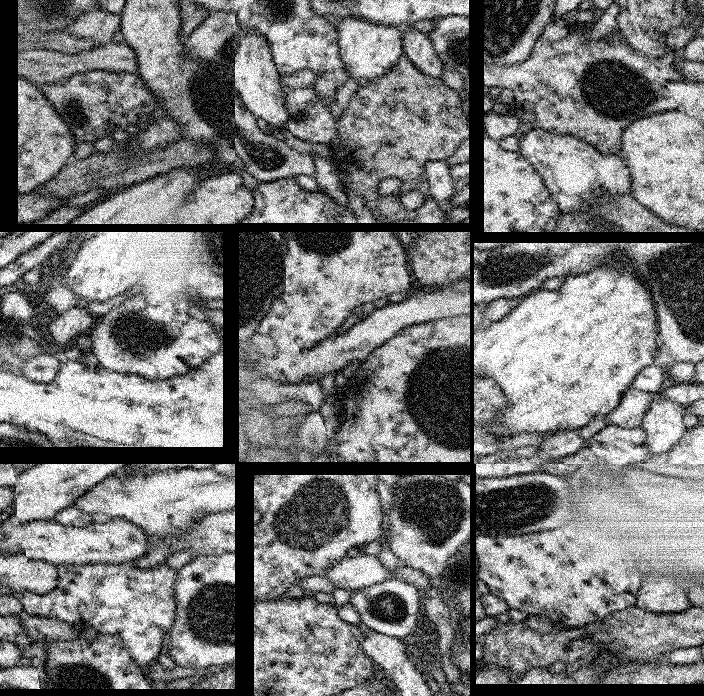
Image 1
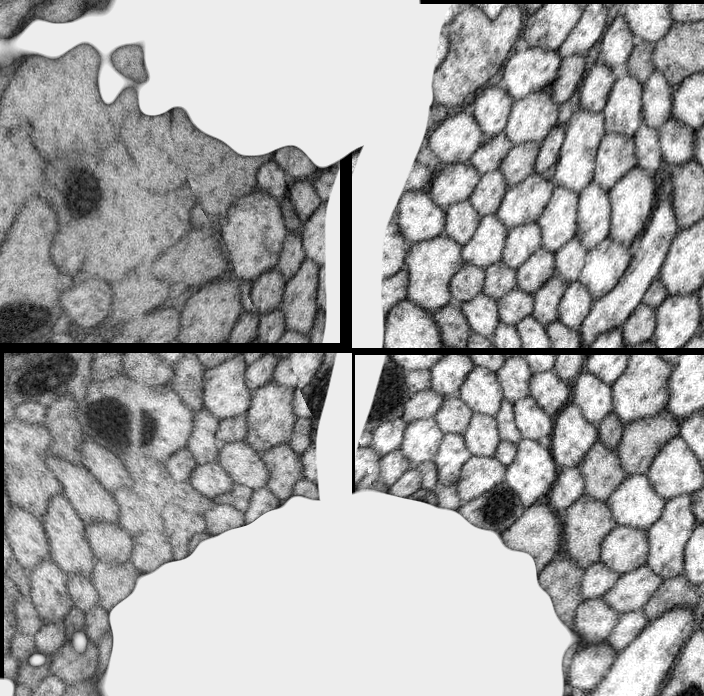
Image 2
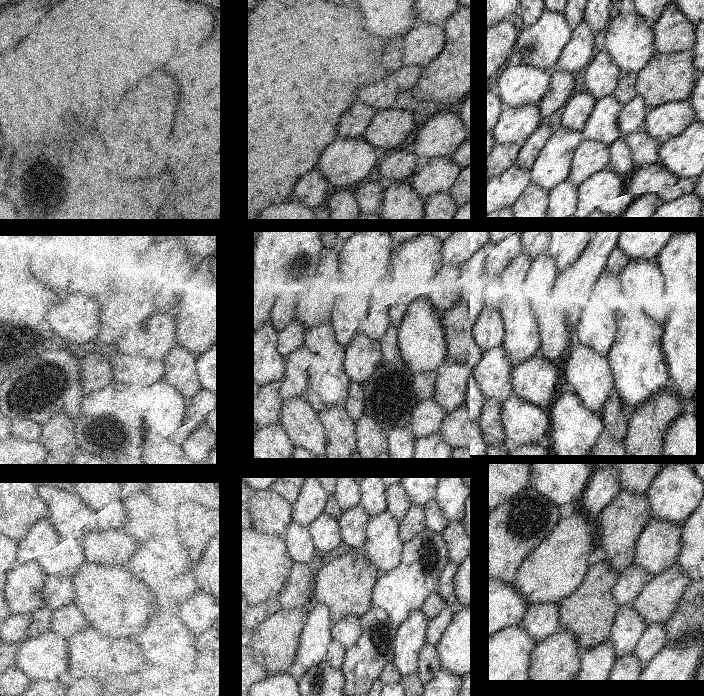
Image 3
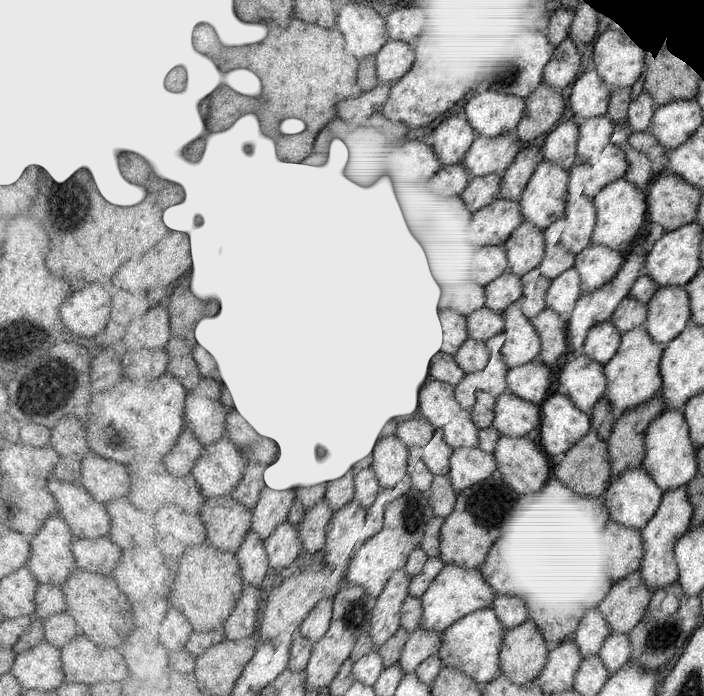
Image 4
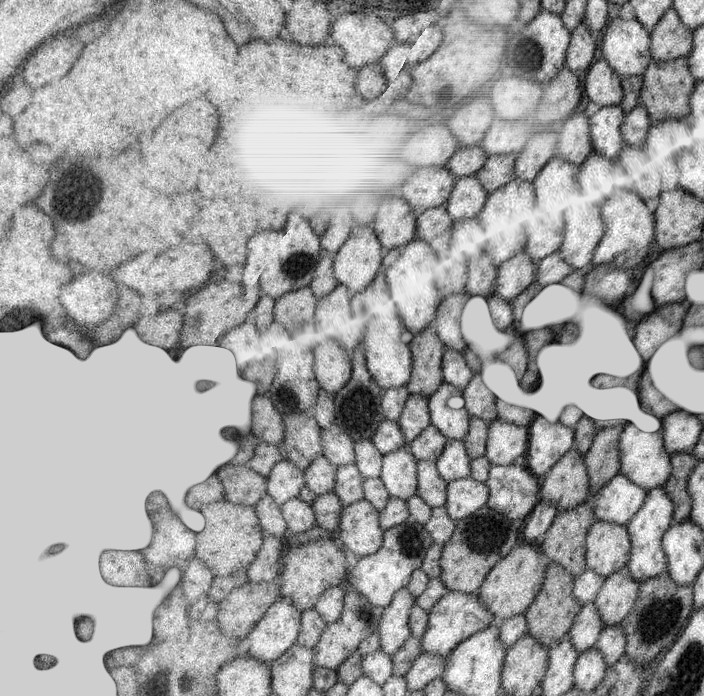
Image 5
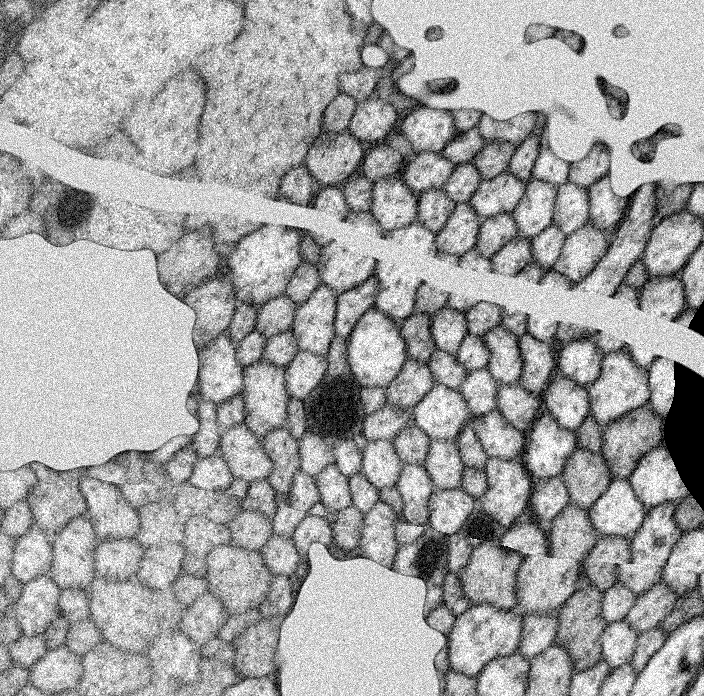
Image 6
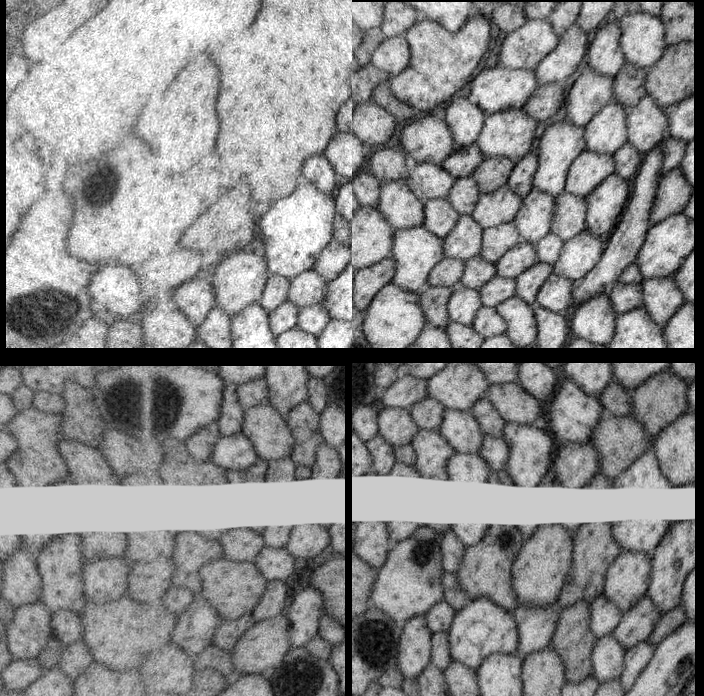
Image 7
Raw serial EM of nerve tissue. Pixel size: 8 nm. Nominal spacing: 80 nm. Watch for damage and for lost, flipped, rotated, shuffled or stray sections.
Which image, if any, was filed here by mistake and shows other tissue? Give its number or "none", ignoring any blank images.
1

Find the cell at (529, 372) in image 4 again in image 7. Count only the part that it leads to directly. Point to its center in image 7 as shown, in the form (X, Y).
(538, 377)

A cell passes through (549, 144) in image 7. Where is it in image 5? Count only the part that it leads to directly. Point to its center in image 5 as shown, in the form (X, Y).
(558, 187)

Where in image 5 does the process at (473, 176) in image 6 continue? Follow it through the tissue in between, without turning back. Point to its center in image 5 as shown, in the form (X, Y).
(469, 199)

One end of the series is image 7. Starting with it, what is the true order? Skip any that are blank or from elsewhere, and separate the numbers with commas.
7, 6, 2, 3, 4, 5

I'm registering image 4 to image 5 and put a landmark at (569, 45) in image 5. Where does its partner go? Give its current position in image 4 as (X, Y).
(548, 60)

